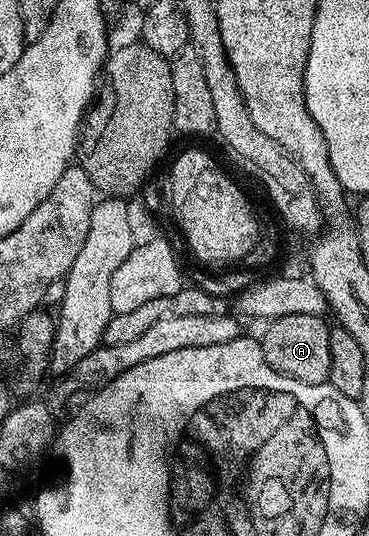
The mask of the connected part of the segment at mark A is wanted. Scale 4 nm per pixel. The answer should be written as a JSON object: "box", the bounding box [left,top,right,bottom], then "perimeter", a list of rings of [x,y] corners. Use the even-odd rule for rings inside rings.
{"box":[259,313,331,385],"perimeter":[[[291,313],[287,317],[279,317],[272,320],[268,324],[269,327],[265,331],[265,336],[260,336],[259,342],[261,345],[261,355],[267,361],[267,365],[271,365],[276,369],[280,375],[286,375],[289,379],[298,379],[300,383],[306,383],[307,385],[315,385],[316,383],[325,385],[329,381],[329,370],[331,369],[331,337],[329,336],[331,327],[330,324],[325,324],[326,320],[320,315],[308,315],[307,313]]]}

